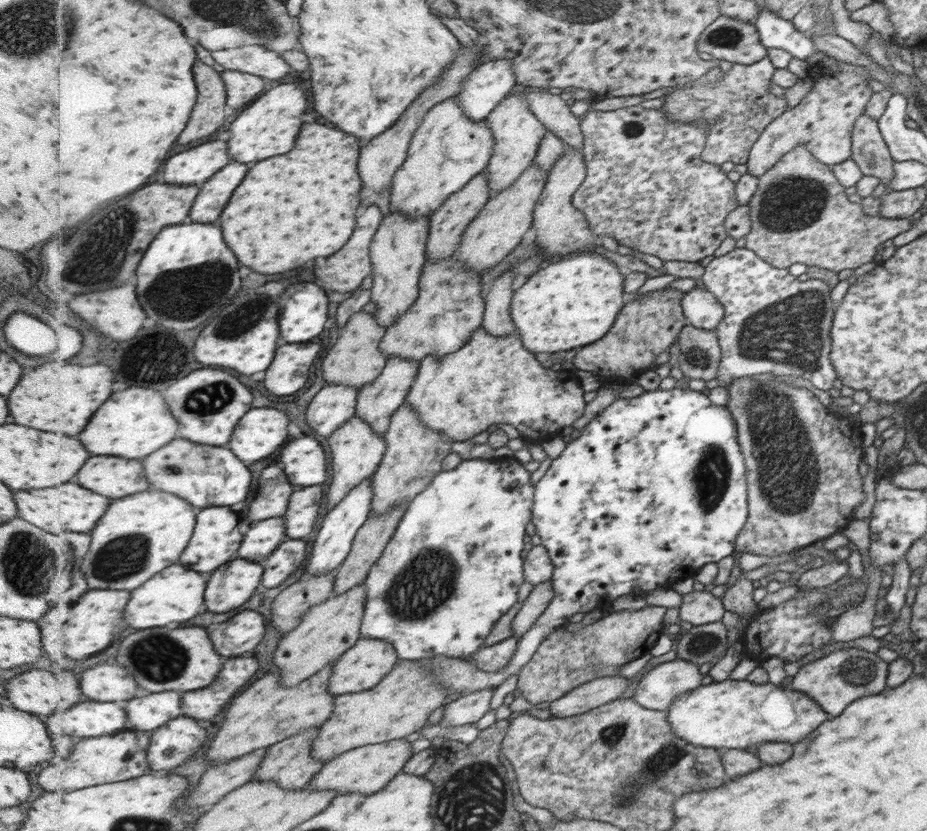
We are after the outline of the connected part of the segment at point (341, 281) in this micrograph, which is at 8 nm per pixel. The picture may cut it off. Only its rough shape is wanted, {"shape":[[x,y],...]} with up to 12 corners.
{"shape":[[359,218],[355,238],[327,258],[317,276],[327,290],[353,293],[374,273],[370,257],[384,218]]}

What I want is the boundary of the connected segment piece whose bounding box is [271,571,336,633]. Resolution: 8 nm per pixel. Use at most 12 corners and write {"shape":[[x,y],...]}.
{"shape":[[336,571],[303,577],[273,604],[271,626],[295,630],[334,595]]}

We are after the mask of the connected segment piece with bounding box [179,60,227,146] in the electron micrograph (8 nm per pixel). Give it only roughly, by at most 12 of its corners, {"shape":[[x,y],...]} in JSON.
{"shape":[[199,60],[199,106],[179,146],[215,134],[227,118],[221,73]]}

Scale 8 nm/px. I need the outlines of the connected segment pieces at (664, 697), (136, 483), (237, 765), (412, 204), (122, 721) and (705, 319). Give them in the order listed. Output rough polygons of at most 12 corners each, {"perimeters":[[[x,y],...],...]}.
{"perimeters":[[[681,658],[645,673],[631,699],[667,711],[701,687],[700,668]],[[89,458],[79,484],[109,498],[147,490],[141,460]],[[268,749],[203,774],[187,806],[217,804],[253,781]],[[451,97],[394,174],[389,207],[432,216],[483,172],[496,138]],[[83,702],[45,720],[49,734],[79,738],[126,728],[123,704]],[[702,284],[683,297],[687,323],[717,332],[725,316]]]}

